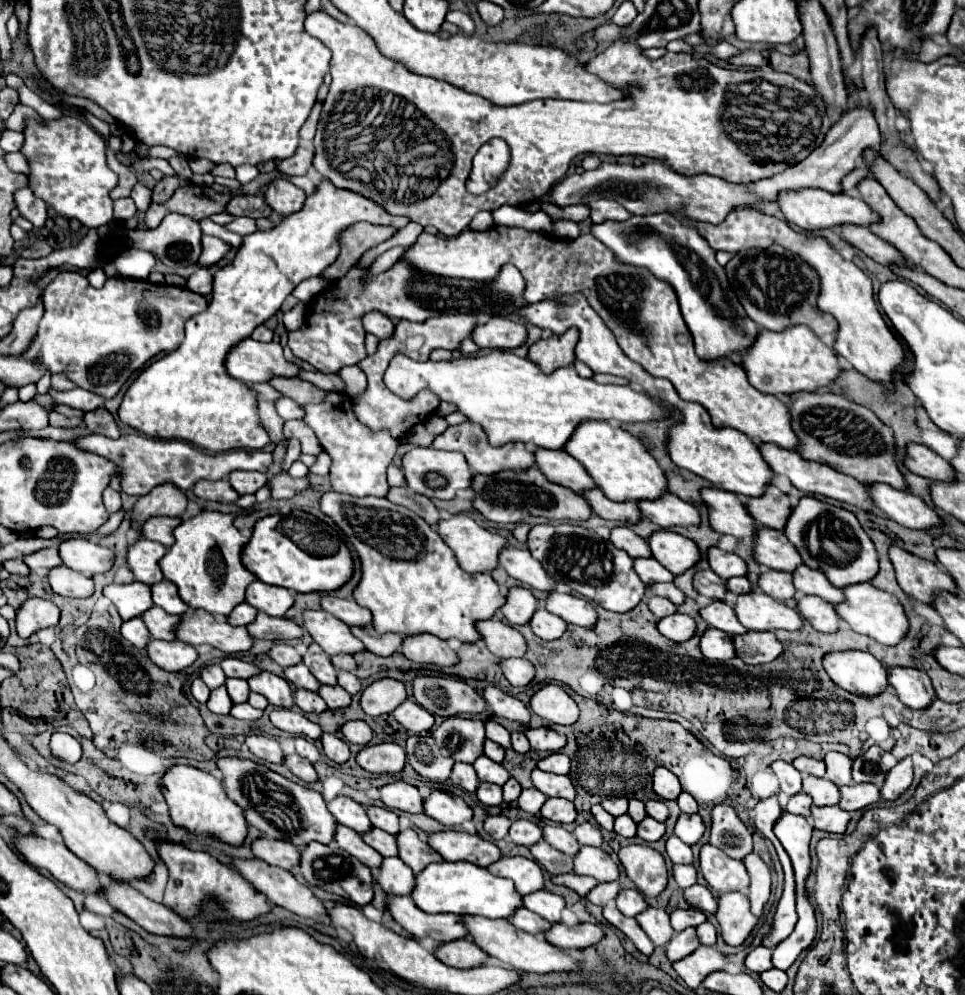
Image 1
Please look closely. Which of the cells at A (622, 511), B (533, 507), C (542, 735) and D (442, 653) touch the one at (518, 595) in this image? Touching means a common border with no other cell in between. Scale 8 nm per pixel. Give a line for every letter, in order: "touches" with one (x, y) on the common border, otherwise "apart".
A: apart
B: apart
C: apart
D: apart

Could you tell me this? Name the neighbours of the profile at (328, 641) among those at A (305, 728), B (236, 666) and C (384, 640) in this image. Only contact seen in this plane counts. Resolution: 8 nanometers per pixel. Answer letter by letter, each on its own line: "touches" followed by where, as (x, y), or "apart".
A: apart
B: apart
C: touches (357, 637)

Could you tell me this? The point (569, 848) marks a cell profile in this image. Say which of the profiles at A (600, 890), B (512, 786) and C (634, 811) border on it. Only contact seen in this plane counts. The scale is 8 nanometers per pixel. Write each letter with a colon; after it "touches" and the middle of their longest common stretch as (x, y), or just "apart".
A: apart
B: apart
C: apart

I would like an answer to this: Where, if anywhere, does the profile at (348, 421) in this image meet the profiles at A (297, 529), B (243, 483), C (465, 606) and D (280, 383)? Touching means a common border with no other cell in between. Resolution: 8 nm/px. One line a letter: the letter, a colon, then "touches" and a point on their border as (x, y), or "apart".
A: apart
B: apart
C: touches (357, 496)
D: touches (315, 402)

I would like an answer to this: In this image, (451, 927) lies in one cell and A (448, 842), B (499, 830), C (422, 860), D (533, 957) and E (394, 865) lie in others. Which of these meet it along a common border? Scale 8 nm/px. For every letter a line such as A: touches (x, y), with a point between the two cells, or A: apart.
A: apart
B: apart
C: apart
D: touches (464, 925)
E: touches (397, 895)

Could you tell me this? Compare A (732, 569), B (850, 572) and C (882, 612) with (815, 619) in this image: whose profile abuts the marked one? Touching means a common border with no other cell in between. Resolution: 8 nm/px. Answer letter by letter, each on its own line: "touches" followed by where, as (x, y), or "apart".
A: apart
B: apart
C: touches (836, 612)

